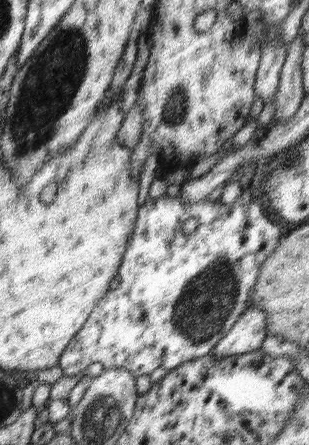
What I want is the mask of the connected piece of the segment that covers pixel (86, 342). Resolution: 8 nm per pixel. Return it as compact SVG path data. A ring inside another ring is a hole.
M249 188L242 190L241 195L232 206L223 204L220 200L200 202L181 202L179 194L170 196L166 193L159 198L147 198L145 204L137 212L135 229L131 234L126 252L122 257L119 266L118 276L120 284L116 289L110 289L94 307L94 312L90 313L83 327L74 335L71 342L66 346L58 366L62 369L65 376L72 377L86 370L90 365L99 362L104 365L104 371L111 369L124 368L135 378L142 375L151 375L157 368L162 368L167 372L178 369L182 362L194 361L208 353L220 342L224 335L232 328L232 325L238 320L238 317L247 310L249 306L250 291L256 282L256 277L260 272L261 266L265 263L269 254L278 246L278 241L284 236L282 224L272 221L268 216L268 211L264 212L264 202L254 195ZM188 218L197 218L199 225L196 230L190 234L184 234L182 226Z

